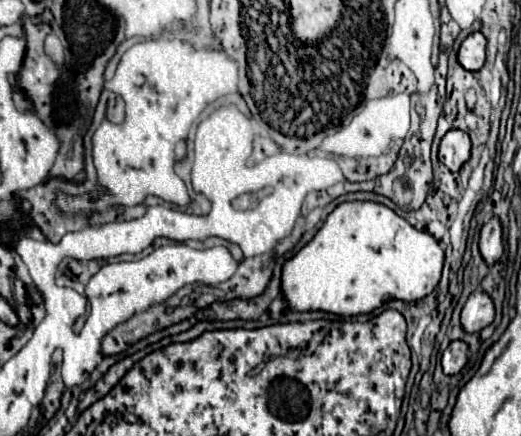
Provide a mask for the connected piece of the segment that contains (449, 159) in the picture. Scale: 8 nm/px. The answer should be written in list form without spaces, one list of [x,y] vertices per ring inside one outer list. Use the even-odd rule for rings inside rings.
[[[448,130],[440,142],[440,162],[450,170],[458,172],[470,158],[470,138],[462,130]]]

